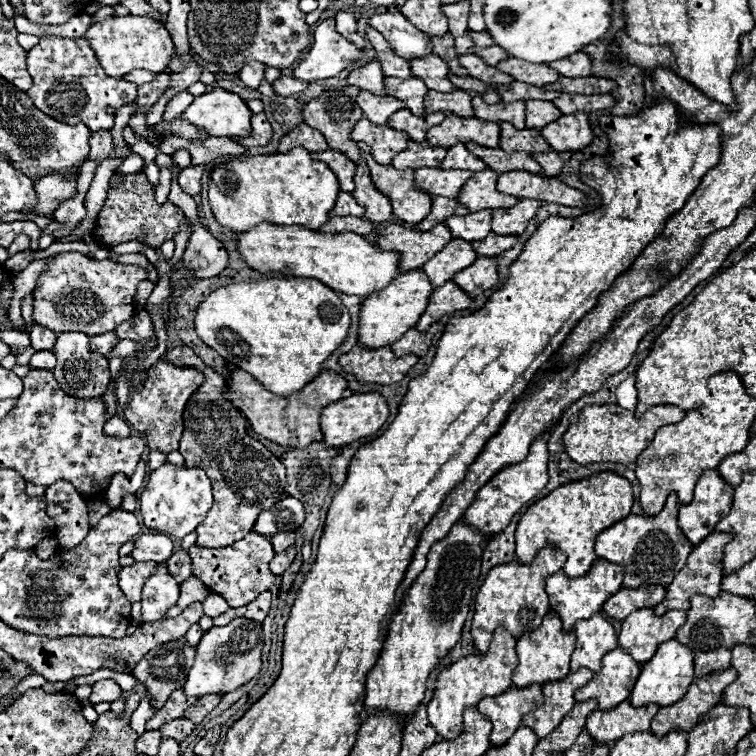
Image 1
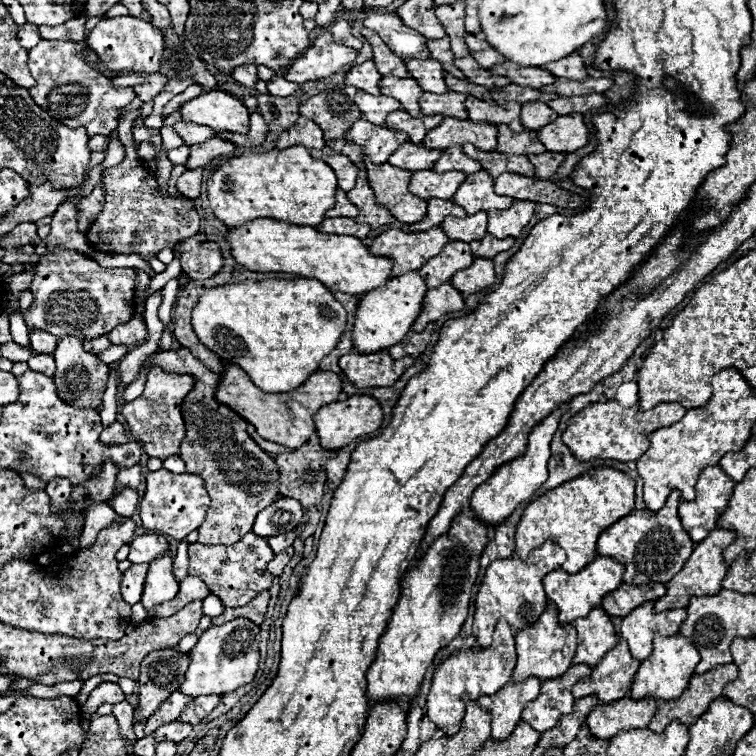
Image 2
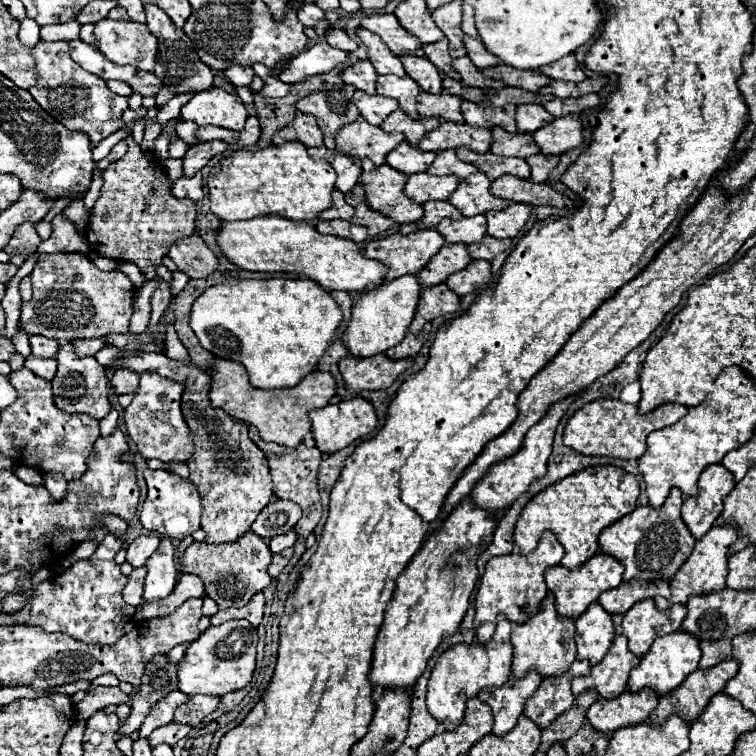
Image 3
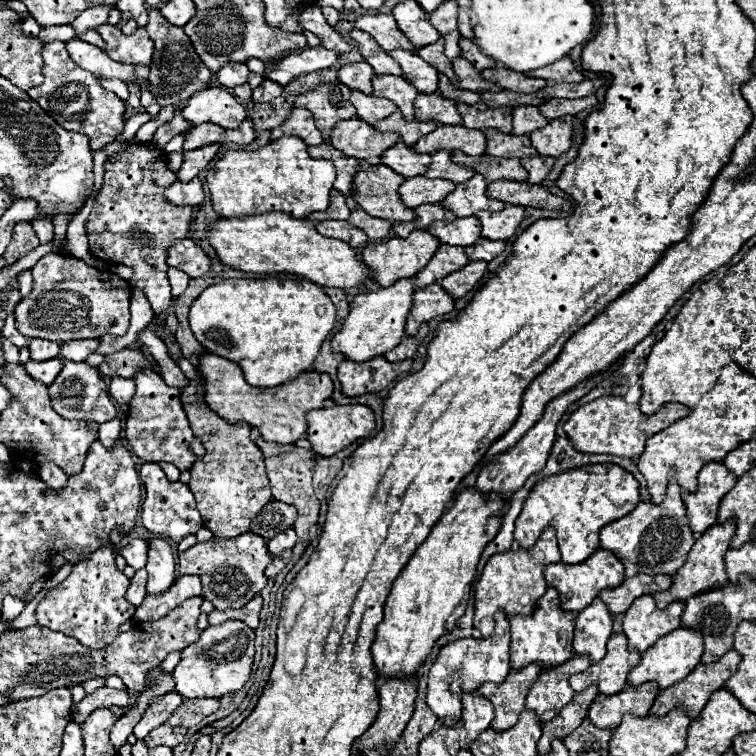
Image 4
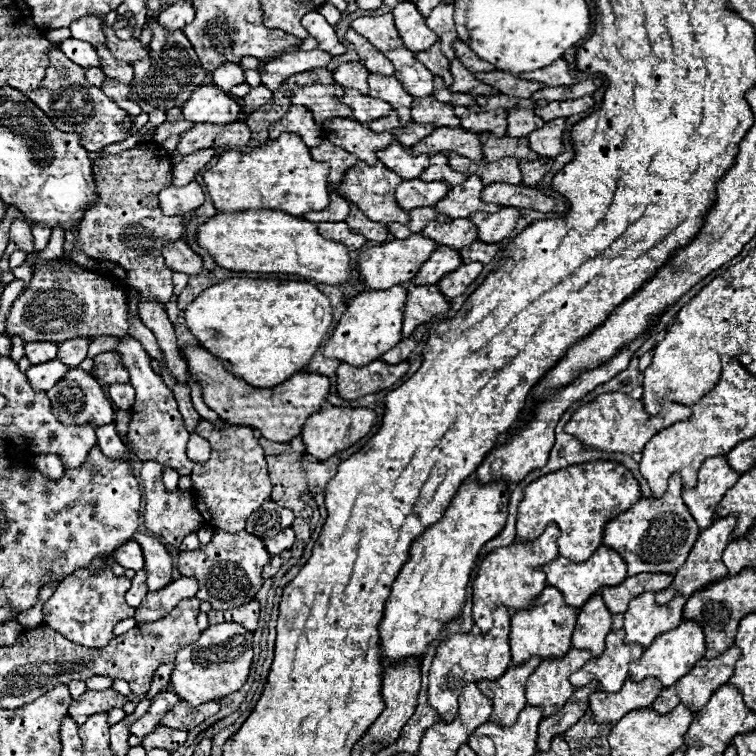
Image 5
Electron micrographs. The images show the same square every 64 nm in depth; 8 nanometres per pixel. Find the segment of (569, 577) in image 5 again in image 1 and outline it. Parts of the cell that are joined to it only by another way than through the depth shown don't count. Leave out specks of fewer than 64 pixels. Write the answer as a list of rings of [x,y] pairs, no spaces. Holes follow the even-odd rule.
[[[596,560],[590,570],[580,576],[580,578],[568,578],[562,570],[558,570],[556,574],[546,578],[546,594],[550,598],[550,606],[552,610],[558,612],[564,630],[572,630],[576,620],[582,618],[590,618],[592,614],[602,610],[604,600],[608,600],[608,596],[616,594],[623,585],[624,568],[618,564],[608,564],[608,560]]]

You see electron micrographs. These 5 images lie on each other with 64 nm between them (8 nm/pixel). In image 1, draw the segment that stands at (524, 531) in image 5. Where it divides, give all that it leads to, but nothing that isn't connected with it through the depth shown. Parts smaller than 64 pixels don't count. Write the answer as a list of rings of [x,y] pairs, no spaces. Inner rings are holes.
[[[600,472],[576,482],[558,486],[548,496],[532,504],[518,522],[516,528],[516,556],[518,562],[528,564],[534,554],[544,546],[554,546],[568,554],[564,572],[570,578],[584,576],[586,570],[596,562],[594,540],[596,536],[616,524],[620,518],[626,518],[632,510],[632,484],[624,476],[614,472]]]

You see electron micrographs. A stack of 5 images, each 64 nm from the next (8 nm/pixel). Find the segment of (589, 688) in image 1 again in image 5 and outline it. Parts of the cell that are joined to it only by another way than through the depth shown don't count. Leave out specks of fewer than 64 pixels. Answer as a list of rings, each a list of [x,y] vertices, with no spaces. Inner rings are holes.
[[[612,630],[606,636],[604,654],[588,660],[588,664],[570,676],[570,682],[574,688],[580,688],[590,680],[598,680],[604,692],[616,692],[628,678],[628,664],[638,660],[642,650],[640,644],[624,644],[624,630]]]

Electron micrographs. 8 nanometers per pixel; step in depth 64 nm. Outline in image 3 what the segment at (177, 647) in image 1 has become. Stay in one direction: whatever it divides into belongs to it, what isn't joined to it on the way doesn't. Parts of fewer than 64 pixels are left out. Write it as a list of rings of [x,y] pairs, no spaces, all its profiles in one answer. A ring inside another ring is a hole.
[[[156,656],[150,664],[146,664],[146,672],[142,676],[142,686],[132,700],[130,716],[120,724],[114,740],[118,742],[122,736],[128,736],[140,728],[144,716],[148,716],[152,704],[162,700],[166,694],[176,690],[176,668],[178,664],[170,664],[168,656]]]

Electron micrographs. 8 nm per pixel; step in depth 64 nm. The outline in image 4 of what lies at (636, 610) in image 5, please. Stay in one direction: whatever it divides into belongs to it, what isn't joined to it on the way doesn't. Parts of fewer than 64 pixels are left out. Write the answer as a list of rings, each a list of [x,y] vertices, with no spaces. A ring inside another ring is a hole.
[[[650,594],[636,598],[630,610],[624,614],[624,634],[632,650],[646,652],[660,636],[680,628],[680,616],[684,612],[684,602],[676,600],[668,608],[660,610]]]

